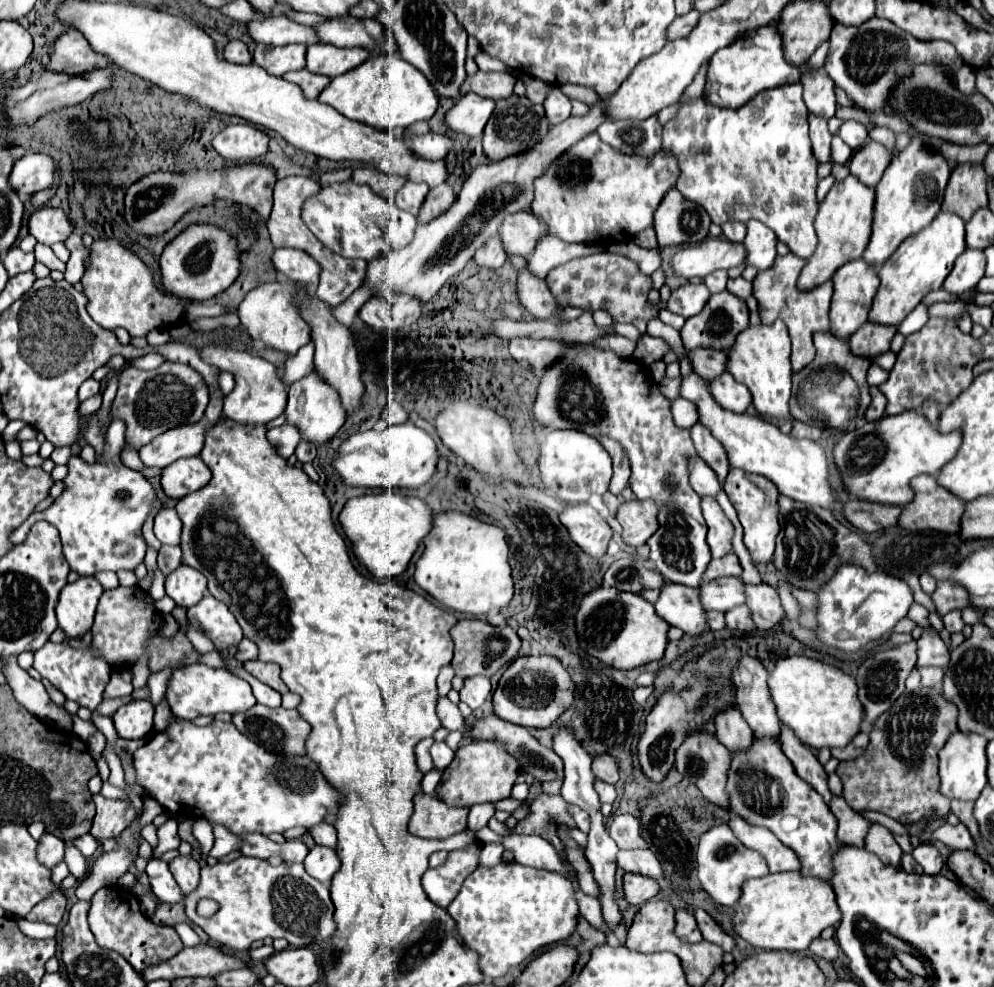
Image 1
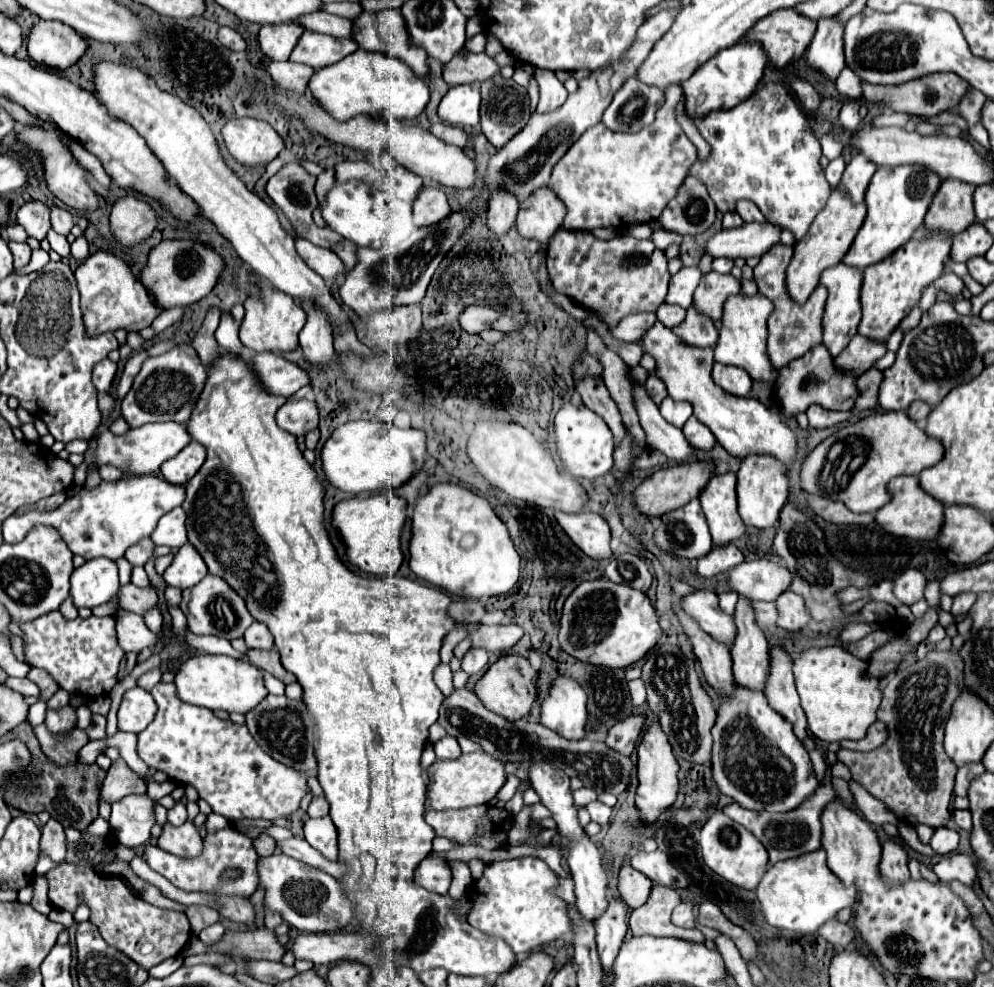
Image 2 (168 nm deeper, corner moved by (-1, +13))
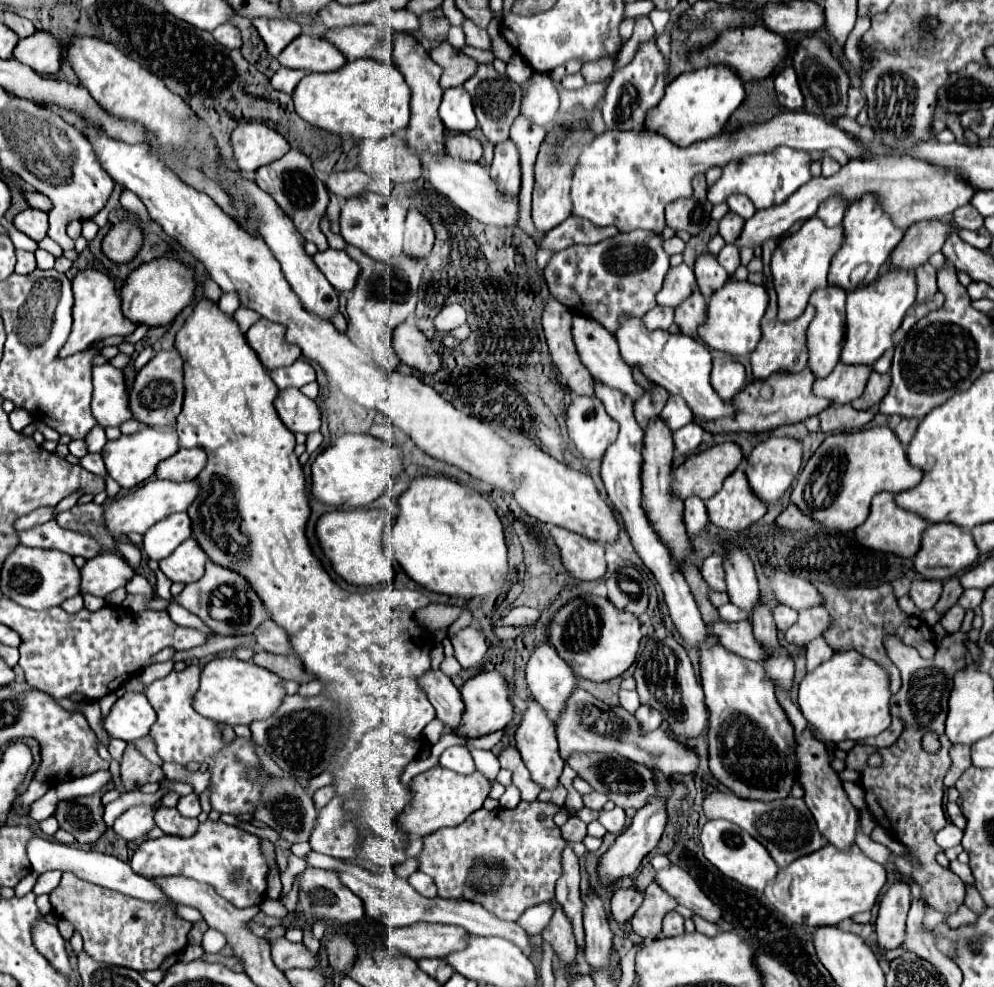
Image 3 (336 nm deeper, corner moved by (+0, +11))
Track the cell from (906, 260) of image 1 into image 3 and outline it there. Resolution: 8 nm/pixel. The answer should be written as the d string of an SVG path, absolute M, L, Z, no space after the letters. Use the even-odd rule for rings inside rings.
M882 271L882 275L846 297L846 333L844 347L840 353L842 363L852 365L874 365L886 349L894 345L892 335L900 327L904 315L916 301L916 273L914 271Z

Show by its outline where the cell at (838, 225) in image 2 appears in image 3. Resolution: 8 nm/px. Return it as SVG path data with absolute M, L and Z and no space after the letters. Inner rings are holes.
M812 217L796 233L778 241L776 253L772 253L772 259L770 259L770 273L772 273L774 291L778 295L780 321L798 319L804 313L812 291L828 285L826 275L828 275L830 259L840 249L842 237L844 237L844 231L840 225L826 227L818 217Z

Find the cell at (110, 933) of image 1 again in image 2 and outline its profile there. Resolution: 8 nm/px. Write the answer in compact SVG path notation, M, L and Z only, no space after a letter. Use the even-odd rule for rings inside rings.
M63 863L51 869L47 873L47 879L49 879L49 901L57 909L73 913L77 907L77 891L83 891L83 897L91 907L91 923L97 925L101 937L109 945L117 947L127 957L131 957L143 969L151 969L153 965L159 965L161 961L175 957L191 937L189 919L185 917L185 913L157 909L155 905L141 901L119 877L101 875L91 867L75 867Z

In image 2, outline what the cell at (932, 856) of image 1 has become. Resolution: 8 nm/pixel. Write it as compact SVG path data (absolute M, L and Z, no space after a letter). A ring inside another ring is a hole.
M939 827L929 841L929 847L937 855L949 855L957 849L957 845L959 845L959 833L955 829L947 829L947 827Z

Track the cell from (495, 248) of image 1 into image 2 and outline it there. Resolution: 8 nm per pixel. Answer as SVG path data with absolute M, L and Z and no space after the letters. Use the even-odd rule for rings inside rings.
M493 191L487 211L487 227L495 235L505 235L513 225L519 211L519 201L507 191Z

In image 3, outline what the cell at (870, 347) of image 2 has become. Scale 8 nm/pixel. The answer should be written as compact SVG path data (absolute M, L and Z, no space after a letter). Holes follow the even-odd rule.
M838 363L828 377L814 381L812 393L816 397L826 397L832 405L850 403L852 399L858 399L864 393L870 371L872 367L866 365Z

